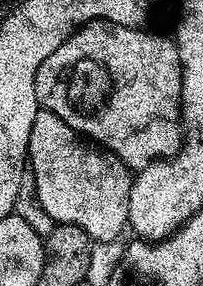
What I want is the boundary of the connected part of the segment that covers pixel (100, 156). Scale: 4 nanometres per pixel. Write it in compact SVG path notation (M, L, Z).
M40 110L32 122L28 171L36 178L40 203L55 222L80 226L94 242L123 235L122 228L124 232L128 224L131 169L109 150L87 142L56 114Z

